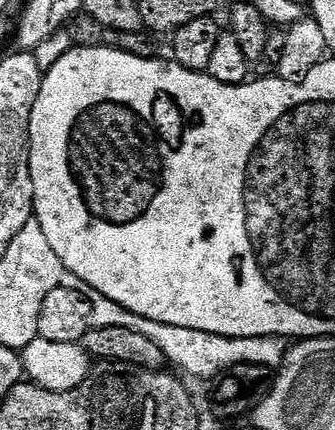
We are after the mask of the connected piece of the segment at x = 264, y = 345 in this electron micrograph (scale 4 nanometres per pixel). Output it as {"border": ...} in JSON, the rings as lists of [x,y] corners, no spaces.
{"border":[[[70,278],[72,287],[84,293],[89,299],[87,304],[87,326],[92,330],[97,328],[129,328],[136,329],[137,333],[149,337],[159,345],[164,352],[166,360],[172,365],[175,364],[193,377],[212,380],[216,375],[222,374],[228,368],[237,364],[261,364],[265,367],[276,368],[283,361],[287,352],[286,344],[276,336],[269,338],[222,338],[220,335],[213,335],[197,330],[193,325],[177,326],[165,325],[155,319],[141,317],[132,311],[126,310],[116,302],[110,301],[102,293],[93,290],[87,283],[79,278]]]}

